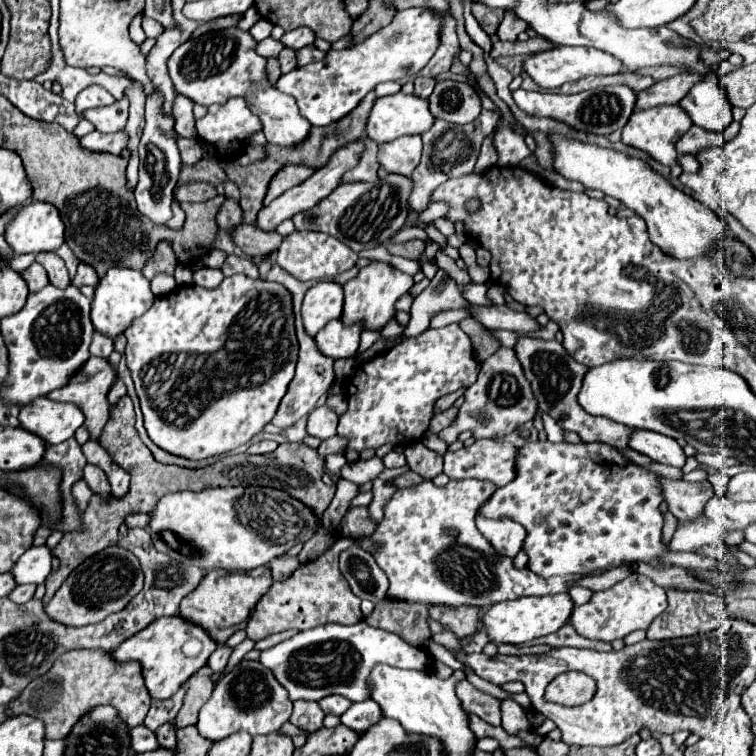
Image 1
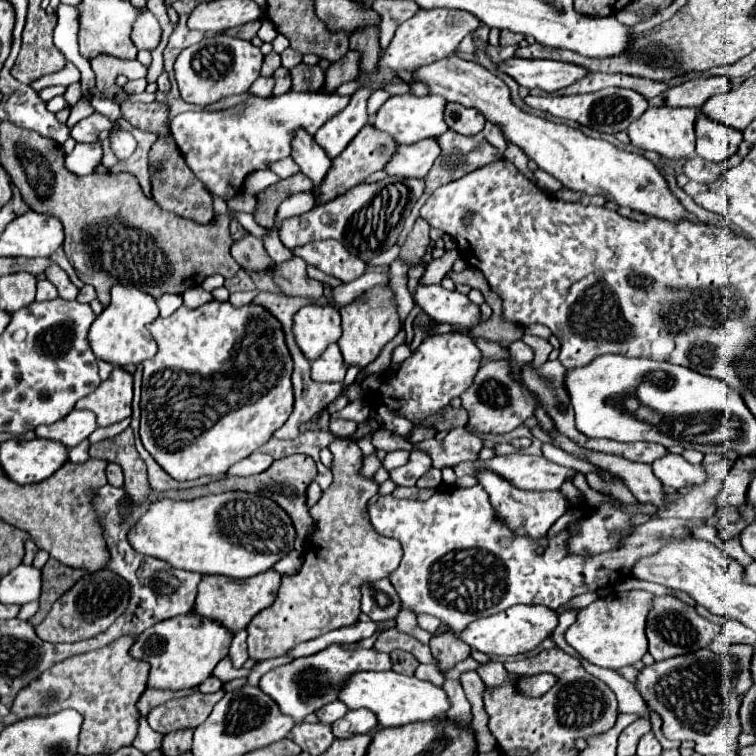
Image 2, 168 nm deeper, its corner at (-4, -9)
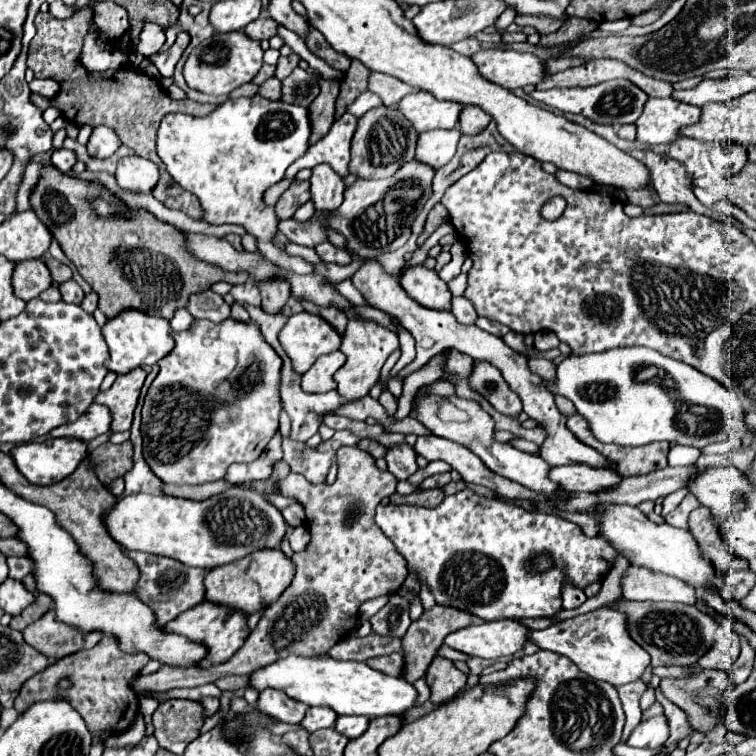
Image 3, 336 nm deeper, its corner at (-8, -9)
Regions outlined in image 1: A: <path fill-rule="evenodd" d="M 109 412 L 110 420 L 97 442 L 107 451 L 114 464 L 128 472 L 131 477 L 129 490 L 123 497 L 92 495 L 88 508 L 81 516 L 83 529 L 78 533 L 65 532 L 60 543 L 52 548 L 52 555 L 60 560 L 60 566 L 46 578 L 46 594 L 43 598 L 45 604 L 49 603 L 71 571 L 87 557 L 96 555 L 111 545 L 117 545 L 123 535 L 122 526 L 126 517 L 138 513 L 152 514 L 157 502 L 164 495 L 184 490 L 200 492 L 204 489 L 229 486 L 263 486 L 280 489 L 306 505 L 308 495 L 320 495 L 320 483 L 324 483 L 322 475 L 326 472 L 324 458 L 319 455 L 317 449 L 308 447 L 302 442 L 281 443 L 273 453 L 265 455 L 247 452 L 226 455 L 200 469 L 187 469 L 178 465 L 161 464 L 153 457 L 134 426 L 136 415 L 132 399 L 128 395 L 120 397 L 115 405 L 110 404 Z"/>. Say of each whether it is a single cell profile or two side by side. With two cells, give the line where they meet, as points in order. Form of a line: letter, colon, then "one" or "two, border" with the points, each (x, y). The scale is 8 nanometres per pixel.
A: one

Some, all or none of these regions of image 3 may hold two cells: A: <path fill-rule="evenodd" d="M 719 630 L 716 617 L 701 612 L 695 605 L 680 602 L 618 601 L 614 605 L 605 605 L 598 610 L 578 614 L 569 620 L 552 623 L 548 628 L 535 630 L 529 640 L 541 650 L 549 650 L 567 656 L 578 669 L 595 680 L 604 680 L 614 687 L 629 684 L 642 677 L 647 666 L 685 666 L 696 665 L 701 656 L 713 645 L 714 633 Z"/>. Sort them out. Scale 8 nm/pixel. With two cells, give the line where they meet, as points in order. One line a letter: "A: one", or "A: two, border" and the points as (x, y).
A: two, border (612, 605), (627, 615), (629, 634), (650, 656), (651, 665)

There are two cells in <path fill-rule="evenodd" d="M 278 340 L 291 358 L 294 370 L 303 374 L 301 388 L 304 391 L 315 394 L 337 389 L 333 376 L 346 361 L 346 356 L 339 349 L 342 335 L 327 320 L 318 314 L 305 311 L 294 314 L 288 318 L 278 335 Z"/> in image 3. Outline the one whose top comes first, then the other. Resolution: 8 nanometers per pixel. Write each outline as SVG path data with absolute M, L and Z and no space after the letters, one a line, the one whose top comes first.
M302 311L288 318L278 335L278 340L286 351L285 353L291 358L294 370L300 374L305 374L308 369L311 369L319 361L320 357L339 350L342 335L318 314Z
M340 349L323 355L311 369L303 374L301 388L311 394L337 389L333 376L342 367L344 361L346 356Z

